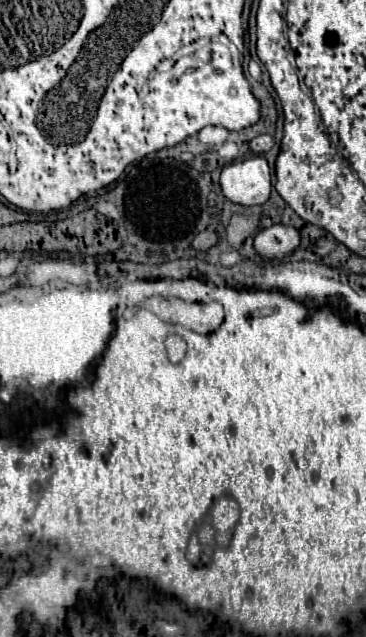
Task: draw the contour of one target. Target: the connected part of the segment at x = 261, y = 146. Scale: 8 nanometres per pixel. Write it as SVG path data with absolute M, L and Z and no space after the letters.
M258 135L258 137L254 137L252 141L250 141L250 149L254 151L254 153L266 153L266 151L270 151L274 147L274 139L270 137L270 135Z

